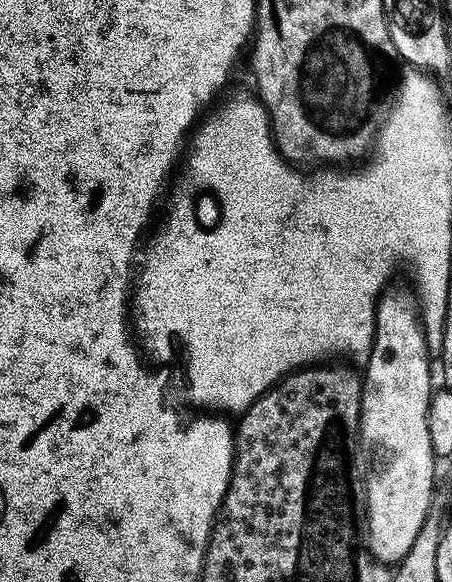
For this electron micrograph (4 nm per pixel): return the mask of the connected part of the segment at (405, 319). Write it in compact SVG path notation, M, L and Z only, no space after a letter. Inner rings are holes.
M409 288L394 289L383 292L374 316L374 345L370 348L370 356L365 358L366 377L362 381L362 410L360 411L360 427L358 428L358 436L360 438L361 448L364 450L365 456L368 458L368 473L366 480L366 532L368 534L368 544L370 552L374 554L377 560L383 563L398 563L403 557L408 555L412 543L419 534L421 524L424 523L424 517L428 514L430 498L434 494L436 488L436 478L434 479L434 463L436 456L433 453L432 441L429 439L428 415L429 405L432 396L432 388L430 389L430 360L432 354L426 348L426 333L422 329L419 310L416 308L416 297Z

